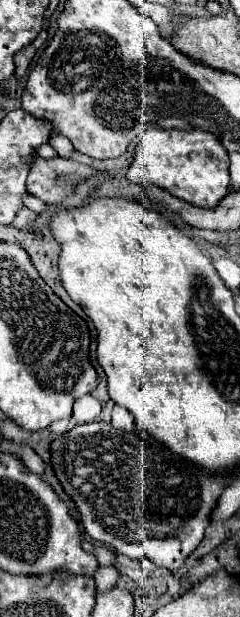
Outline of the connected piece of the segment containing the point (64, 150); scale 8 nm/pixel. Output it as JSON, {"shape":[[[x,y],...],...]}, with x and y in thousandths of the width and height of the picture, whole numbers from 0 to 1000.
{"shape":[[[233,214],[208,217],[208,233],[217,233],[225,243],[242,246],[242,253],[258,253],[258,256],[283,256],[283,253],[300,250],[300,243],[308,243],[308,237],[292,233],[292,227],[275,227],[267,220],[250,220],[250,217],[233,217]]]}

